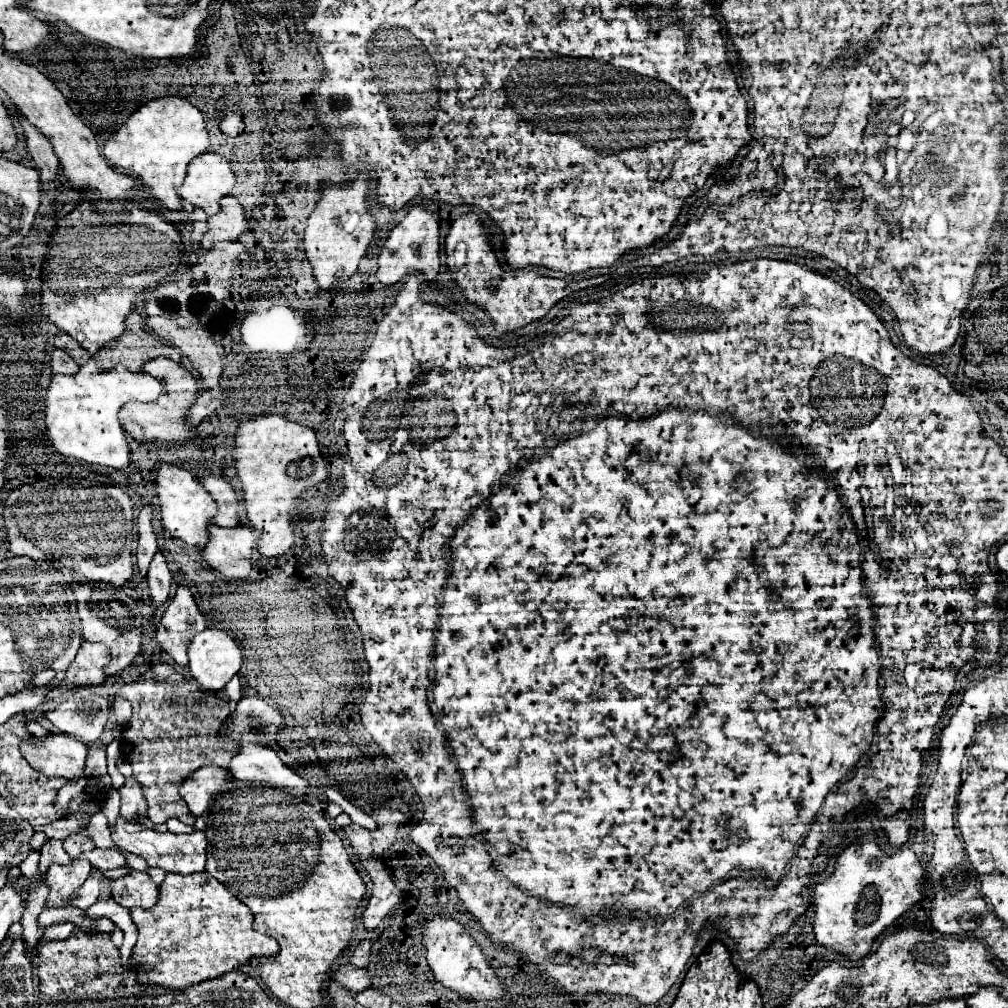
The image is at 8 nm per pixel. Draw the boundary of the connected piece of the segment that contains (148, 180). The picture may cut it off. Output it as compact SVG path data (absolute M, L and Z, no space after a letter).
M160 97L148 101L126 119L126 123L104 143L104 157L114 169L130 171L130 175L138 177L150 189L150 197L158 199L162 207L180 211L182 199L178 187L186 177L188 163L206 153L208 145L210 135L206 115L188 99Z

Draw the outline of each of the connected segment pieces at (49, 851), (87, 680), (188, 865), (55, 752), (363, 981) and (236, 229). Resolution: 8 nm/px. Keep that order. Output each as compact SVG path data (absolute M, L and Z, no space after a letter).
M50 839L50 841L40 849L40 869L42 869L42 873L46 873L46 869L48 869L52 863L70 865L70 861L72 861L72 859L70 859L68 853L64 851L62 841Z
M84 641L78 649L76 659L70 663L66 671L66 679L62 685L80 687L80 685L102 685L98 679L102 679L102 673L106 665L110 663L110 651L100 643Z
M120 817L118 823L116 823L116 829L112 833L112 839L124 851L130 851L130 853L136 853L136 855L144 857L150 867L160 867L168 873L190 875L190 873L196 873L196 871L204 871L204 867L206 867L208 841L206 841L204 831L196 831L192 835L186 835L186 833L176 835L176 833L170 833L170 831L158 833L158 831L148 829L144 825L134 825L134 823L122 821L122 817Z
M54 733L46 741L22 745L22 753L34 769L42 769L46 775L58 775L74 783L84 777L88 745L74 737Z
M342 965L336 973L334 973L334 981L338 981L340 985L344 985L346 989L350 989L352 993L364 991L368 987L368 971L366 969L358 969L354 965Z
M236 197L222 199L222 213L210 217L208 231L202 239L202 249L212 249L220 241L238 241L246 231L250 231L246 211Z

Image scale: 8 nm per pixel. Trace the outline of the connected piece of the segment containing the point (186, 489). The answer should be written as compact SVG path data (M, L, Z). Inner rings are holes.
M156 463L156 471L158 471L156 495L160 497L160 513L162 513L162 523L166 531L170 531L172 537L182 539L192 547L204 547L210 539L208 525L212 517L216 517L218 513L216 501L190 471L168 463Z

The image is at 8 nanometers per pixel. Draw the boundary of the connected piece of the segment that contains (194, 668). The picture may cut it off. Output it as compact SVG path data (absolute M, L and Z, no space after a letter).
M204 629L188 645L190 671L202 689L218 691L238 673L242 651L236 641L218 629Z

